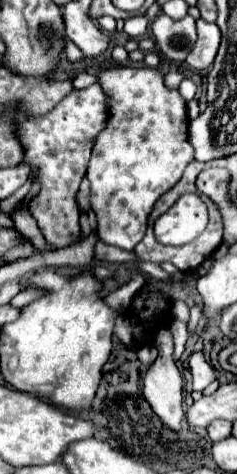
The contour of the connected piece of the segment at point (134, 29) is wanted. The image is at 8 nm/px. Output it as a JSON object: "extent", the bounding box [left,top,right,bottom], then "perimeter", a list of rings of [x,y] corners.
{"extent":[123,17,149,37],"perimeter":[[[133,17],[125,20],[123,31],[129,37],[141,37],[147,31],[147,27],[149,27],[149,19],[145,21],[145,17]]]}

